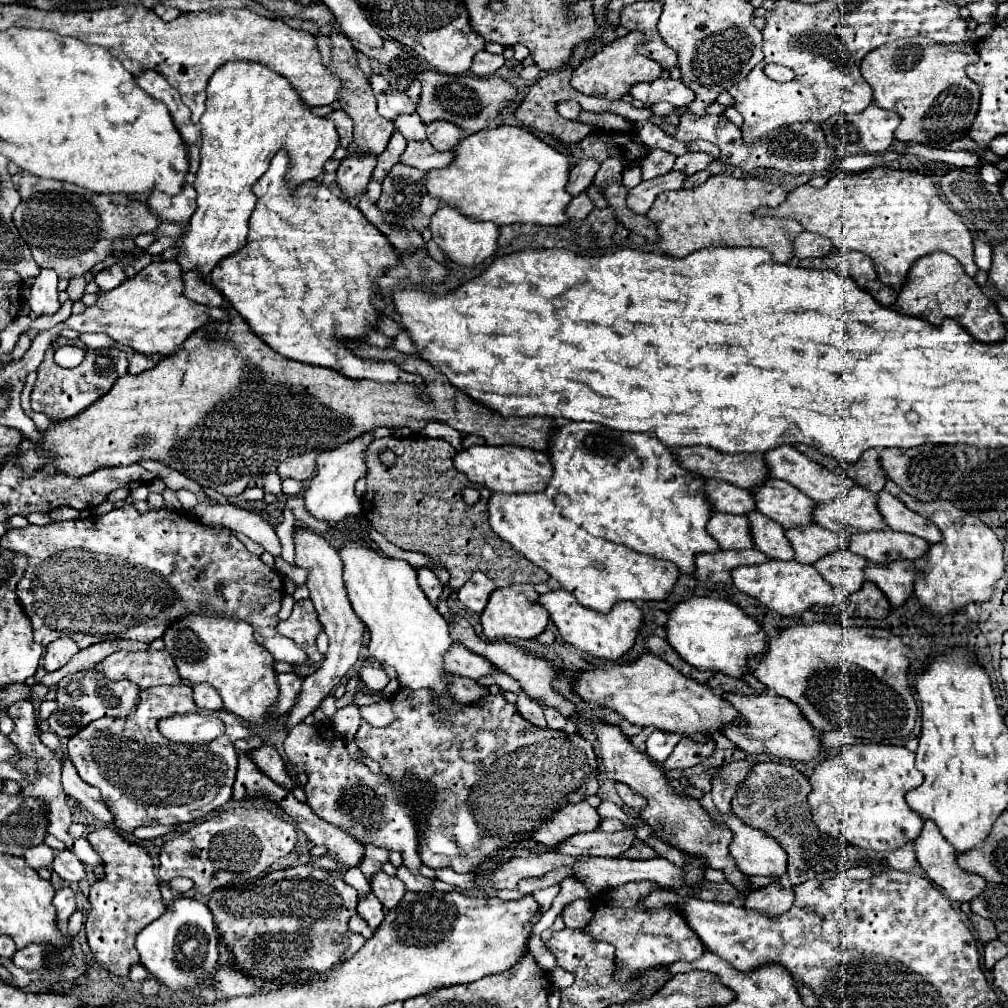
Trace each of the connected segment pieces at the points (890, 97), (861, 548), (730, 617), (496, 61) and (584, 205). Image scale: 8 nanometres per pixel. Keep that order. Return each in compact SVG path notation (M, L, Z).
M912 37L912 39L898 39L886 43L870 51L862 61L862 77L870 83L876 105L900 115L902 123L894 133L898 141L924 143L936 149L944 149L952 141L962 139L970 131L972 121L976 119L980 107L980 87L964 71L966 65L976 61L978 61L978 53L974 49L958 49L952 45L938 45L934 41L928 43L928 39L922 37Z
M892 529L884 531L868 531L868 533L854 533L848 537L850 549L856 555L862 555L876 563L888 563L896 557L918 559L926 553L928 543L916 535L900 533Z
M688 597L668 611L666 641L690 665L700 671L720 671L742 677L750 657L764 653L766 633L738 605L714 597Z
M480 51L480 53L476 53L470 71L472 71L474 75L488 77L488 75L496 73L502 65L504 65L504 57L502 57L502 55L492 55L492 53L488 53L488 51Z
M582 191L578 197L574 197L574 199L570 201L570 205L568 205L566 213L568 213L572 219L580 221L580 219L584 219L592 209L594 209L594 203L590 201L588 193L586 193L586 191Z

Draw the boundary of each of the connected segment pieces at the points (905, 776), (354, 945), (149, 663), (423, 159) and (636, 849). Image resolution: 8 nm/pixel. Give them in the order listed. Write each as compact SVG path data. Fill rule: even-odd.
M850 745L846 751L814 767L808 803L820 831L862 849L892 851L914 841L922 831L922 817L914 813L904 799L904 795L922 781L924 775L914 767L914 753L904 745Z
M348 931L348 939L350 939L350 947L348 947L348 951L344 953L342 959L348 959L350 955L354 955L354 953L356 953L364 943L366 943L362 935L356 935L356 933L352 933L352 931Z
M118 651L106 657L100 665L100 671L108 679L130 679L140 689L156 687L156 685L174 685L180 683L180 675L176 671L172 655L162 651Z
M408 141L408 147L400 159L400 163L406 163L406 165L422 169L422 171L448 167L452 161L454 161L454 151L440 153L440 151L432 149L430 141Z
M636 843L628 853L622 853L622 855L626 855L626 857L630 857L630 859L652 859L652 857L658 857L660 853L654 849L654 847L650 847L650 845L644 845L644 843Z

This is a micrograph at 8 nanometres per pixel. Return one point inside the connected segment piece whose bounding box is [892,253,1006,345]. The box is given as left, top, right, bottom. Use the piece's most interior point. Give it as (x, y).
(938, 289)

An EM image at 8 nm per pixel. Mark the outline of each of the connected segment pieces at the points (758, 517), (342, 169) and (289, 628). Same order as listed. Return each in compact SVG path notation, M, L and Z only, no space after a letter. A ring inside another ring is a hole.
M750 511L748 521L750 521L754 549L762 551L770 559L784 559L784 561L794 559L794 551L792 551L788 539L784 537L782 525L764 517L758 511Z
M352 153L340 161L336 181L344 191L344 199L358 199L358 195L366 191L376 161L378 157L372 157L372 153Z
M310 599L296 601L292 615L286 621L278 623L278 633L296 641L296 645L300 645L308 653L308 659L312 663L322 661L322 653L316 647L316 638L322 631L323 626Z

